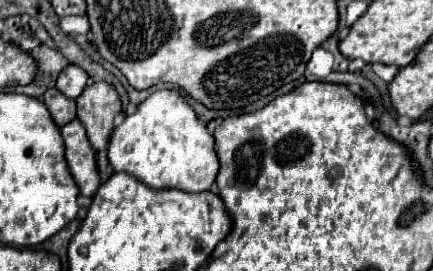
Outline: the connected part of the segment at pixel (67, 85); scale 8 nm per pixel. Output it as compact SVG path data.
M68 65L56 81L56 87L70 99L76 99L88 83L88 73L78 65Z

